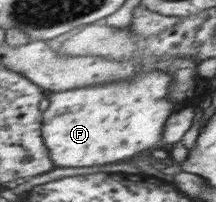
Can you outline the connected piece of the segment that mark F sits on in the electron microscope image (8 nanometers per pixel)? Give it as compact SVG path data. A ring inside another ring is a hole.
M163 71L141 75L135 81L113 85L90 85L69 91L47 92L49 107L44 111L43 136L49 148L50 158L58 167L93 167L131 159L163 141L165 121L173 111L173 103L167 101L167 87L171 77Z

